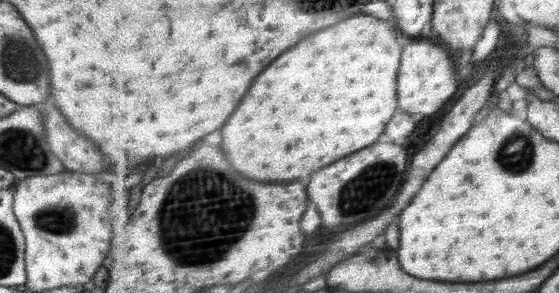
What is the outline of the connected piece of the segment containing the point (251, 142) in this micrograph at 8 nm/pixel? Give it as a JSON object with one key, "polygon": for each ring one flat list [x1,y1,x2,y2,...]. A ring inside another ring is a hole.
{"polygon":[[353,16,347,22,341,22,339,26,333,26,329,30,323,30,315,36,309,36,305,42,301,42,299,46,295,46,293,50,289,50,289,54,281,56,269,70,265,70,265,74,261,74,261,78,257,78,253,90,247,94,245,102,241,104,241,110,237,110,237,114,233,114,233,118,227,122,227,126,221,130,225,136,225,154,229,154,229,160,235,164,235,168,239,172,243,172,247,178,253,180,303,180,311,178,315,172,319,172,321,168,327,168,333,162,339,162,343,158,347,158,353,152,359,152,375,145,385,134,389,122,393,120,393,116,399,110,399,92,397,92,397,82,399,82,399,70,401,70,401,62,405,46,399,44,399,32,395,30,397,21,393,18,393,22,389,20,381,20,375,16]]}

